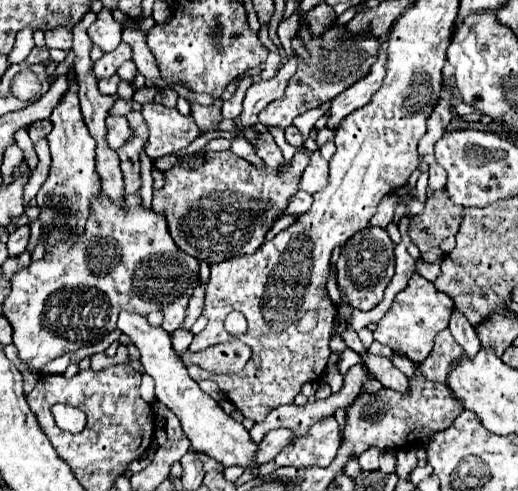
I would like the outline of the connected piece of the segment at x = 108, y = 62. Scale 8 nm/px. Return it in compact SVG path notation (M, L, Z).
M121 42L119 48L115 48L111 54L103 54L103 58L93 64L93 74L95 74L95 78L97 78L97 80L111 78L125 60L131 60L131 56L133 56L131 46L129 46L127 42Z

